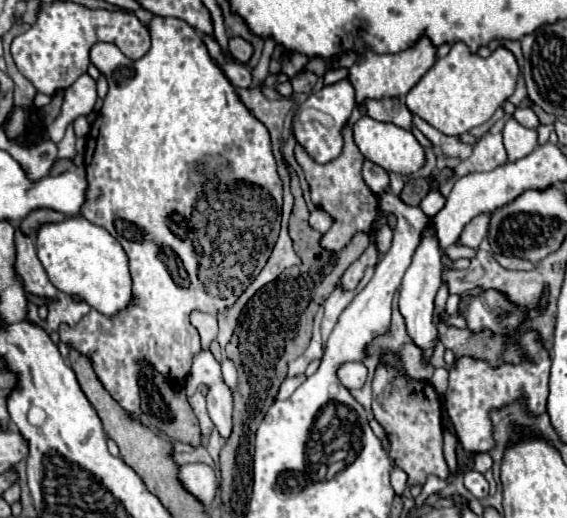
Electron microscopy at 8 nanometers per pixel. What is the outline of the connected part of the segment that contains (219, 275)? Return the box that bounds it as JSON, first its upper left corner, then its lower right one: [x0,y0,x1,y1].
[59,16,283,414]

